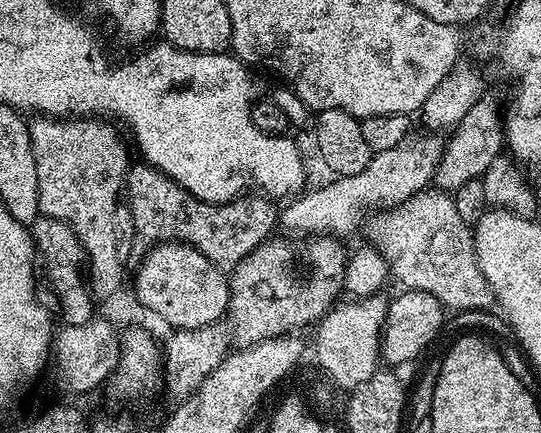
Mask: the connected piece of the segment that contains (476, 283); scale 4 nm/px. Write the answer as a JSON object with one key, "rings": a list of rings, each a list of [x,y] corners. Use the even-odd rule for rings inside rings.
{"rings":[[[429,187],[423,193],[373,212],[366,221],[367,240],[384,256],[389,274],[397,277],[405,290],[429,292],[448,311],[487,310],[494,298],[478,267],[473,230],[448,197],[451,196],[447,192]]]}

